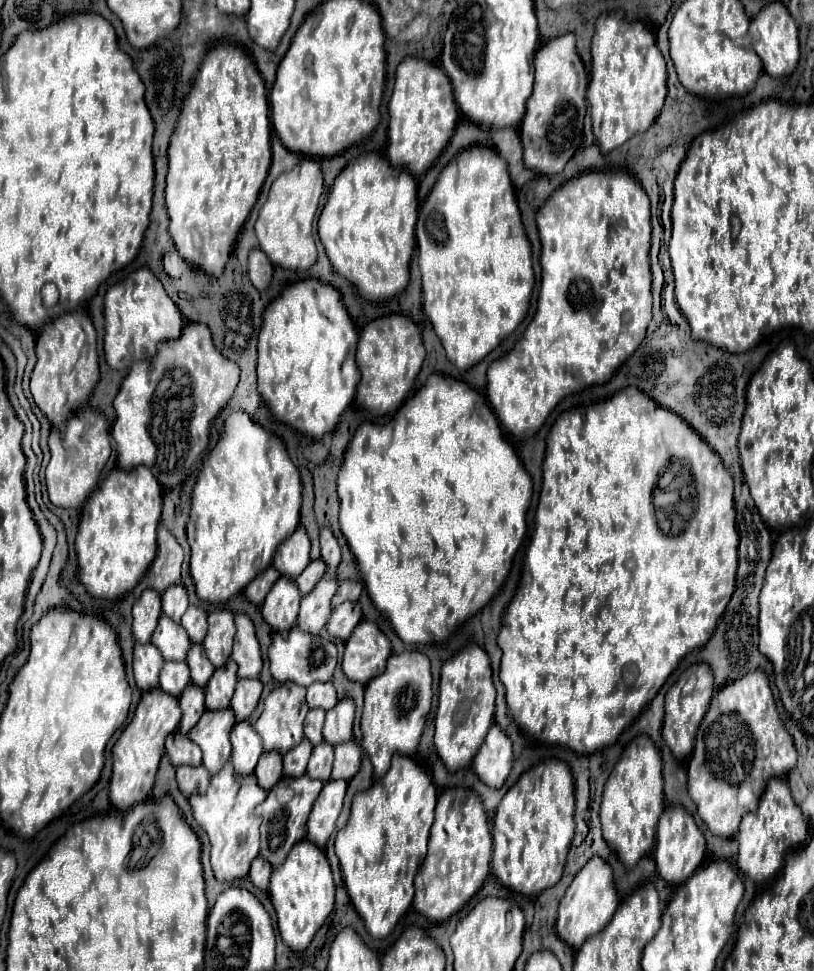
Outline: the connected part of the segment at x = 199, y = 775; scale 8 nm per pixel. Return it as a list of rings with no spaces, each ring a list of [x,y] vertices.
[[[189,765],[177,767],[177,783],[185,797],[193,793],[205,793],[209,787],[209,779],[211,775],[207,773],[203,765],[201,767],[189,767]]]

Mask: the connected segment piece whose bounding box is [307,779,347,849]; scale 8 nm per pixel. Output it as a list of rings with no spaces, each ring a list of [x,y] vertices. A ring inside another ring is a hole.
[[[331,779],[325,783],[321,795],[317,797],[317,801],[313,805],[313,811],[311,811],[309,823],[307,823],[307,839],[321,849],[325,847],[327,839],[335,831],[335,823],[337,823],[337,817],[343,807],[345,791],[347,791],[347,781]]]

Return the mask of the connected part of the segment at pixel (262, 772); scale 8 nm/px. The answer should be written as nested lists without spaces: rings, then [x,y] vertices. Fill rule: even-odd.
[[[277,751],[271,753],[263,753],[257,767],[255,767],[255,777],[261,789],[271,791],[283,777],[283,769],[281,769],[283,757],[277,755]]]

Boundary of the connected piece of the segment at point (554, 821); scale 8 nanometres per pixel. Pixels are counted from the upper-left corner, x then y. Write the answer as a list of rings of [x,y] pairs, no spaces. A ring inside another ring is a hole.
[[[559,759],[543,761],[527,769],[501,799],[493,819],[493,873],[511,891],[535,897],[553,887],[565,867],[575,823],[573,775]]]

